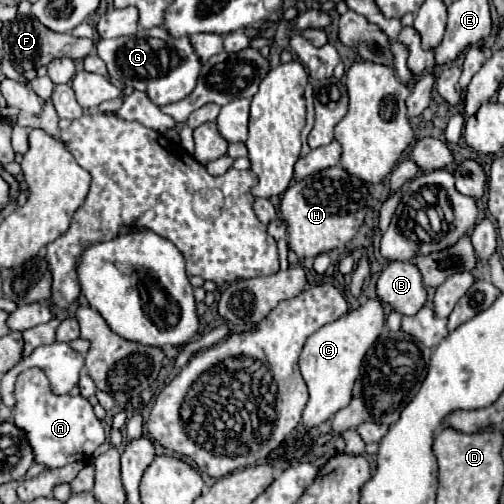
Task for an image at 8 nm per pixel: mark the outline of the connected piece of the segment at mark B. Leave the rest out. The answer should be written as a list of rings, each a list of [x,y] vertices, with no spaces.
[[[392,260],[386,270],[382,270],[376,284],[378,298],[400,314],[416,314],[426,302],[426,286],[422,274],[412,262]]]

